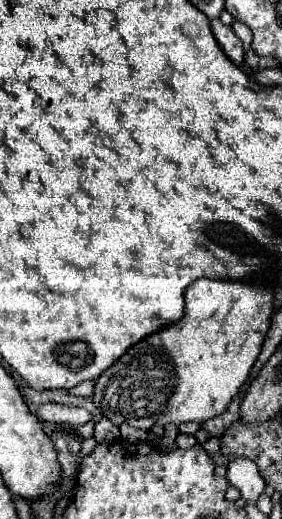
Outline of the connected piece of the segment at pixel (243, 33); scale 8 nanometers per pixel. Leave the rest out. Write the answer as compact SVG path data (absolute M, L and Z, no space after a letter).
M235 21L231 25L236 36L241 39L245 51L251 50L252 32L244 23Z

